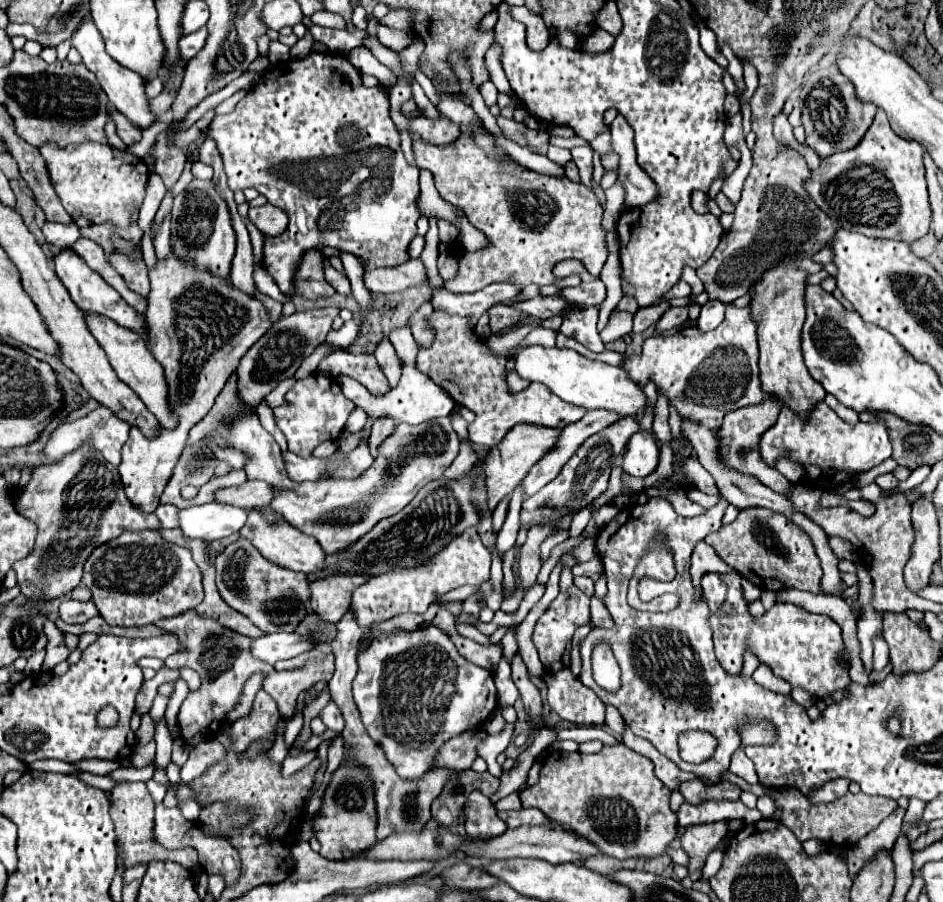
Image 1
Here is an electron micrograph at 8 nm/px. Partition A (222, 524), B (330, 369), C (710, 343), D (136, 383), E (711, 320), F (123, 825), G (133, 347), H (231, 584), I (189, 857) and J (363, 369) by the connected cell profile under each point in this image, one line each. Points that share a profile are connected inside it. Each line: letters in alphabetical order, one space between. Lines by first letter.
A
B J
C
D G
E
F I
H

